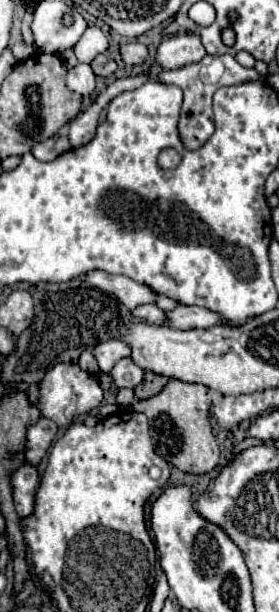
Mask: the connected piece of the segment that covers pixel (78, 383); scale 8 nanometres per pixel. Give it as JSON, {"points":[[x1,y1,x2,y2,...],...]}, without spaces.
{"points":[[57,364,55,368,51,368,41,380,39,392,41,414,45,418,51,418,57,426,69,426,75,420,75,416,83,416,103,402,103,390,99,386,97,376,83,372,77,364]]}

